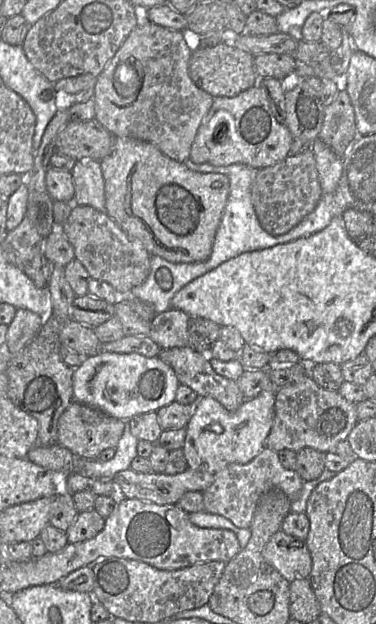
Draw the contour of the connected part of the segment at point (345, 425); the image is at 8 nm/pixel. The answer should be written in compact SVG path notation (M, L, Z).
M309 376L302 380L282 386L278 389L274 406L274 420L265 447L279 452L284 449L299 450L309 447L327 453L334 452L336 445L346 440L349 433L358 423L357 404L346 400L338 391L331 391L320 387Z

